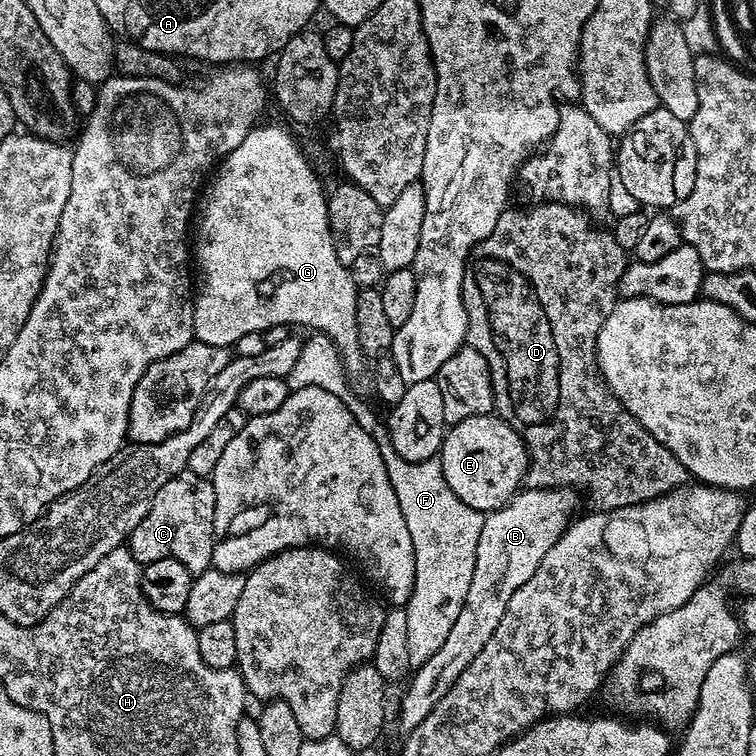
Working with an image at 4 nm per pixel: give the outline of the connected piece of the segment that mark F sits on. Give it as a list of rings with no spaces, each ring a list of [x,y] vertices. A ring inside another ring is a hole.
[[[387,442],[380,444],[380,453],[386,464],[386,474],[390,474],[390,486],[394,486],[394,494],[398,494],[398,506],[402,506],[402,518],[406,518],[410,542],[414,542],[414,590],[406,605],[407,625],[412,624],[412,644],[442,646],[442,642],[446,642],[446,634],[450,634],[450,626],[454,626],[462,611],[462,602],[466,602],[466,590],[470,590],[470,578],[474,574],[474,558],[478,554],[478,538],[482,534],[485,513],[466,506],[466,502],[462,502],[462,498],[450,490],[439,459],[406,462],[406,458],[398,458],[392,445]]]

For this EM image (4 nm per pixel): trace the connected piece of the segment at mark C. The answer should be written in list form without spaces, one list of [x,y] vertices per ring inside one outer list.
[[[190,471],[179,472],[154,494],[146,518],[134,526],[126,546],[140,565],[153,564],[162,558],[174,558],[193,574],[212,568],[212,555],[216,545],[214,534],[214,510],[216,495],[209,477],[199,477]]]

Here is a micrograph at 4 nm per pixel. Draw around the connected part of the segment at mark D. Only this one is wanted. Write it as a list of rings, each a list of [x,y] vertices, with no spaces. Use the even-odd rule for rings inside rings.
[[[536,202],[531,205],[533,208],[515,208],[509,206],[505,208],[504,213],[498,218],[498,226],[482,242],[478,242],[473,248],[470,264],[474,271],[471,273],[472,282],[476,282],[476,288],[480,292],[480,300],[486,310],[486,320],[490,330],[490,342],[492,348],[504,368],[504,376],[500,379],[506,386],[506,396],[512,406],[514,418],[524,424],[524,426],[514,426],[518,435],[520,435],[525,444],[528,445],[528,475],[526,477],[527,487],[530,488],[570,488],[581,490],[585,488],[588,496],[592,499],[591,507],[596,510],[607,510],[609,508],[625,508],[631,504],[640,504],[644,500],[653,500],[659,496],[665,496],[668,492],[673,492],[676,488],[682,488],[689,483],[690,477],[686,466],[674,458],[634,414],[630,414],[622,406],[622,402],[612,391],[608,384],[600,375],[600,367],[596,365],[596,339],[610,314],[616,309],[618,303],[618,289],[620,279],[630,263],[629,253],[618,244],[614,234],[607,228],[599,228],[596,224],[591,224],[589,213],[574,208],[570,204],[550,204],[547,202]]]

